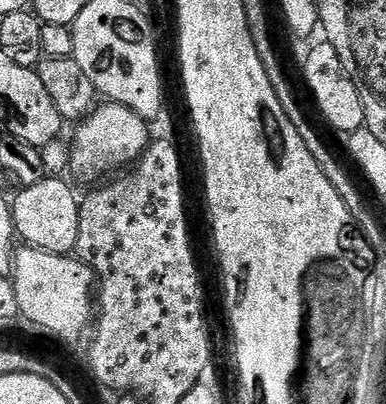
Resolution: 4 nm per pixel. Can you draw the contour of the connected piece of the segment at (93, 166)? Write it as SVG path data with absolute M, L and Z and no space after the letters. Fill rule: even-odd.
M100 103L75 126L76 138L71 138L71 172L77 173L84 181L92 181L111 169L123 170L140 160L150 144L149 122L130 111L124 105ZM124 165L124 166L123 166Z

